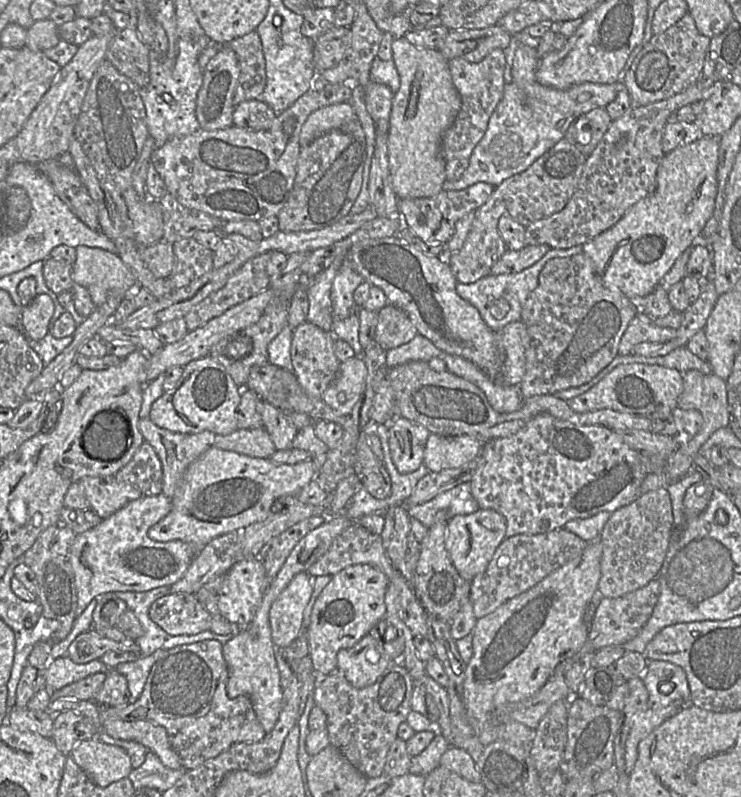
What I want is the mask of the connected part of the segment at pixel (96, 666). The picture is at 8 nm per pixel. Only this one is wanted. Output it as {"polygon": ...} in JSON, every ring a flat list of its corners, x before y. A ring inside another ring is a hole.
{"polygon":[[67,655,52,660,48,664,46,685,53,691,86,678,89,675,108,672,109,668,100,659,86,664,77,664]]}

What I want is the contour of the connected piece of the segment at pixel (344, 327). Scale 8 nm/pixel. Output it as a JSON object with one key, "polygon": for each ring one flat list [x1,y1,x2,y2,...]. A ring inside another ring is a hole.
{"polygon":[[348,258,338,270,331,289,332,332,338,340,345,341,352,347,355,356,361,356,363,349,359,343,359,307,354,303,353,293,363,282,365,279]]}

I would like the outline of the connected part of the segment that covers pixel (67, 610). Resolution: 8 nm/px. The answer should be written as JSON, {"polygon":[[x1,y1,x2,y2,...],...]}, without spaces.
{"polygon":[[52,525,45,529,35,543,23,555,23,563,35,574,37,601,42,605,42,615,48,619,58,620,70,632,77,615,77,590,73,569,66,558,54,555,50,550,51,541,59,526]]}

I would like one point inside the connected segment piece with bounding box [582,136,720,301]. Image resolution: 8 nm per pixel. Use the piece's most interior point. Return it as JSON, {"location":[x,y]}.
{"location":[632,256]}

